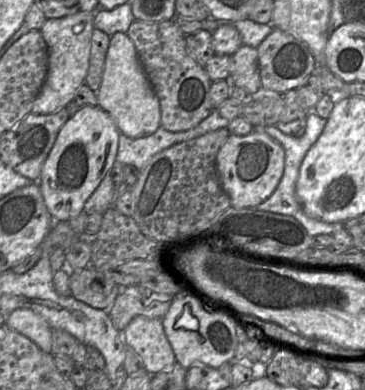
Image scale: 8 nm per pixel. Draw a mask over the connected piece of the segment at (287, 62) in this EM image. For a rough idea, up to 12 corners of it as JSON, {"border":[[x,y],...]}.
{"border":[[278,28],[258,46],[262,90],[297,89],[316,69],[308,45]]}

